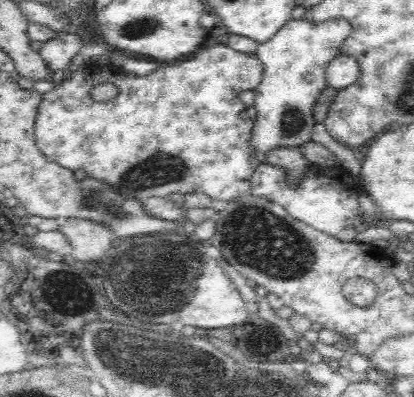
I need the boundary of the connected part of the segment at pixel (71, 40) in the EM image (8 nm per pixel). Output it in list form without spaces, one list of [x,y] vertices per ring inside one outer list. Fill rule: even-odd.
[[[54,31],[54,37],[43,43],[37,52],[53,72],[62,74],[64,67],[82,49],[82,39],[73,31]]]

